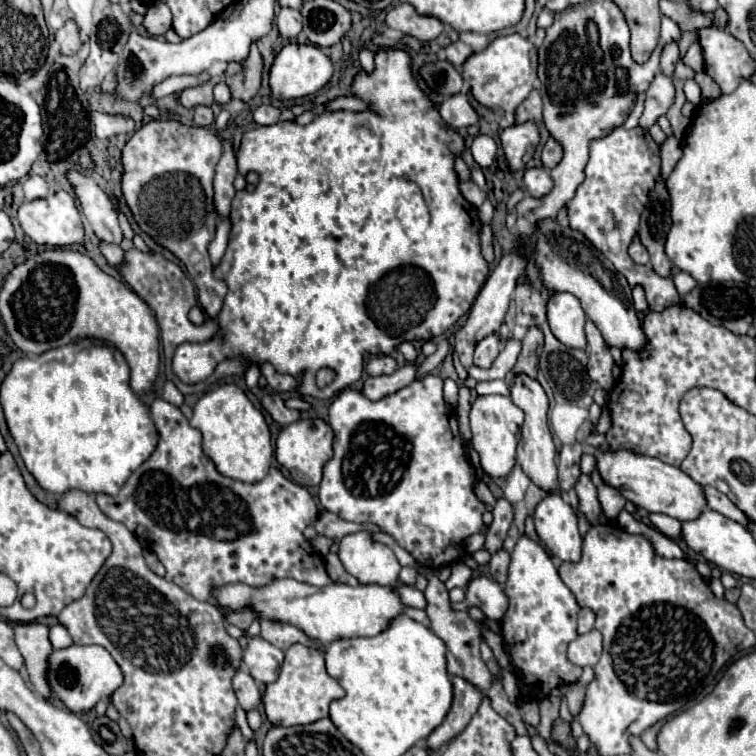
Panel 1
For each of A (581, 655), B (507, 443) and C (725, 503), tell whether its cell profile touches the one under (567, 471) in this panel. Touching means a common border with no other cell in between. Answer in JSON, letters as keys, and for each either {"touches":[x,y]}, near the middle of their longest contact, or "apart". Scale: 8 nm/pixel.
{"A":"apart","B":"apart","C":"apart"}

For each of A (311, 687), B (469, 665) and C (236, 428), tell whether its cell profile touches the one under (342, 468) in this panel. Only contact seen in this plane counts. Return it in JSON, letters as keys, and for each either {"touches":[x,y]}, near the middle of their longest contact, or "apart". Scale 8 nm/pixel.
{"A":"apart","B":{"touches":[403,549]},"C":"apart"}

